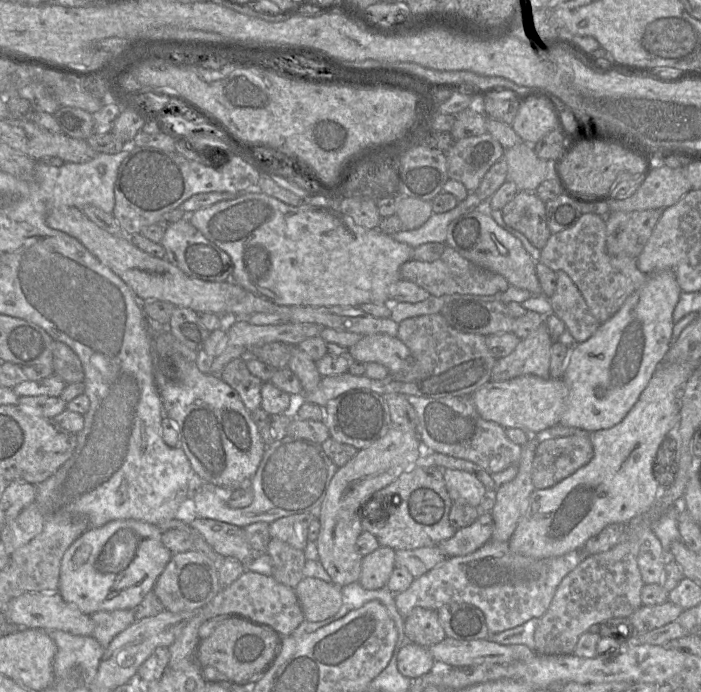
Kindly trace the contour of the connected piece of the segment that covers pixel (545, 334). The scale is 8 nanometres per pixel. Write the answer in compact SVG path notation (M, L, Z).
M546 323L521 339L514 351L498 359L492 369L491 381L501 382L523 375L550 378L551 339Z

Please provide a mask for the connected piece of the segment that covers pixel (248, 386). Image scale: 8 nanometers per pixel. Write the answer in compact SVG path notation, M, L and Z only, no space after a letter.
M245 357L230 361L220 373L220 378L237 391L249 412L260 407L263 382L250 373Z

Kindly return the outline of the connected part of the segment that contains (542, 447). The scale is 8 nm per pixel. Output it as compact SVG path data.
M588 431L568 437L542 436L532 467L535 489L551 488L591 461L594 455Z

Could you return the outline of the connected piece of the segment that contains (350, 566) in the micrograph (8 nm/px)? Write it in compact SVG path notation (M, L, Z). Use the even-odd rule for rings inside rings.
M391 426L389 430L369 447L358 450L345 465L339 467L330 481L319 509L320 531L316 544L319 561L327 571L333 584L346 586L358 582L363 556L357 548L357 539L362 532L361 509L372 495L392 483L411 466L427 463L417 430Z

